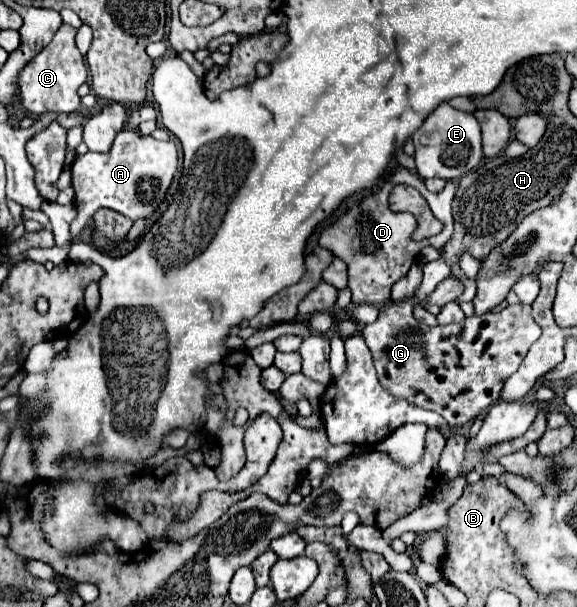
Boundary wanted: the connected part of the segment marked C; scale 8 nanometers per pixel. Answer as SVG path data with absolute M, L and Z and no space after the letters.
M61 24L55 32L51 44L47 44L21 72L19 72L19 100L29 110L31 116L41 112L63 112L71 114L79 108L81 100L77 88L87 82L87 66L83 54L75 46L77 30L73 26Z

